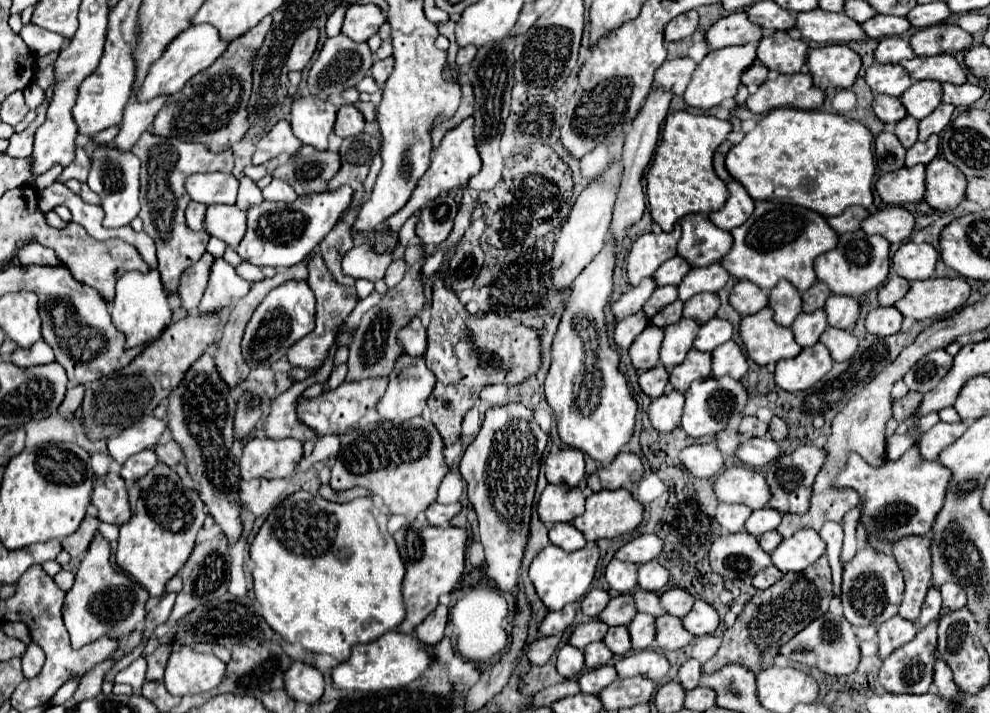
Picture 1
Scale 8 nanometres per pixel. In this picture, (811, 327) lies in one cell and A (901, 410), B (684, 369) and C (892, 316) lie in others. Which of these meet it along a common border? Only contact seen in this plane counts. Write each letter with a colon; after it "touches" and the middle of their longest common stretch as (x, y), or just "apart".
A: apart
B: apart
C: apart

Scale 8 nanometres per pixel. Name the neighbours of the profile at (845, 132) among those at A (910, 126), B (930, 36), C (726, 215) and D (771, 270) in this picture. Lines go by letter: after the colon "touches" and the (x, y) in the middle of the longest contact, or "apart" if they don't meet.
A: apart
B: apart
C: touches (744, 188)
D: touches (793, 204)

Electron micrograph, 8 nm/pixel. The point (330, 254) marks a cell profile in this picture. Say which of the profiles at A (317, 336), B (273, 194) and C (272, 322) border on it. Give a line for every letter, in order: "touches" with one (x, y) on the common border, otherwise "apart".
A: touches (329, 271)
B: apart
C: apart

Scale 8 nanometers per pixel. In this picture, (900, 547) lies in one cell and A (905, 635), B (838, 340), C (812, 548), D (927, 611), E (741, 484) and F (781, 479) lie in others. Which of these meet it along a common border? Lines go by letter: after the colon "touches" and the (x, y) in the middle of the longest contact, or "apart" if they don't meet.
A: touches (907, 618)
B: apart
C: apart
D: touches (922, 604)
E: apart
F: apart

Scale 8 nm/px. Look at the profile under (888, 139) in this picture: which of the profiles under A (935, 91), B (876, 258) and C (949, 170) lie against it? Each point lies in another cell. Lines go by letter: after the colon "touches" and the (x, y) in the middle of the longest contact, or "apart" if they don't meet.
A: apart
B: apart
C: apart

